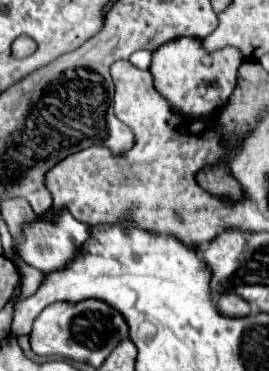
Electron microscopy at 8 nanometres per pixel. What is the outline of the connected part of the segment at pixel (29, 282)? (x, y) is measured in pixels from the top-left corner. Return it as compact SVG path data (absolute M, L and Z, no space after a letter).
M17 259L19 261L19 267L21 267L21 273L23 273L23 293L21 293L21 297L25 299L25 297L29 297L31 293L35 293L35 289L39 287L39 281L43 279L43 273L41 271L37 271L37 269L31 269L31 267L27 267L21 259Z

